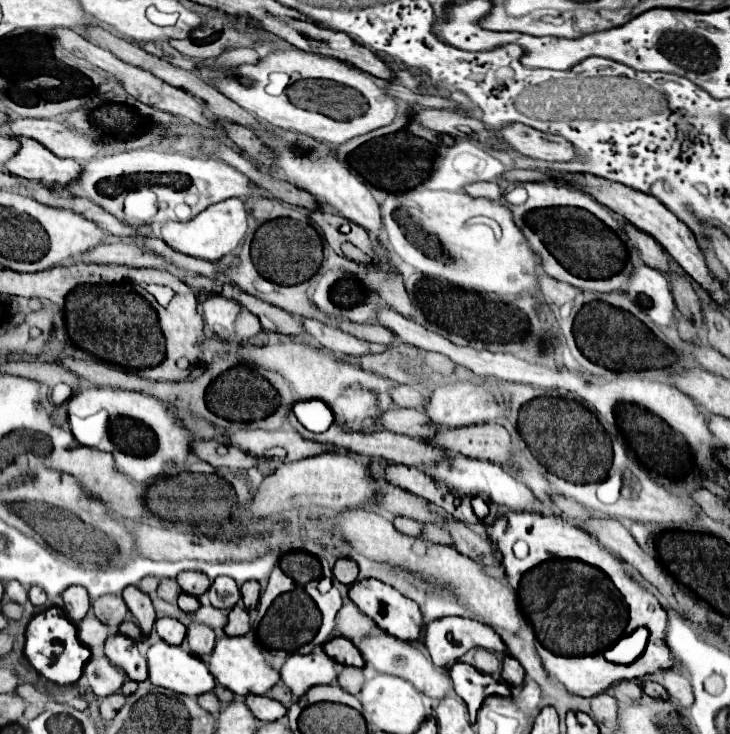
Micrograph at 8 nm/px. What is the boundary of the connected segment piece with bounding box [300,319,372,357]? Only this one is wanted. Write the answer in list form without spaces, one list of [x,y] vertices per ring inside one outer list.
[[[300,319],[300,321],[304,325],[304,329],[314,337],[314,341],[318,341],[320,345],[324,345],[326,349],[330,349],[334,353],[360,357],[360,355],[366,355],[372,351],[368,341],[362,341],[350,333],[344,333],[338,327],[326,325],[326,323],[316,321],[316,319]]]

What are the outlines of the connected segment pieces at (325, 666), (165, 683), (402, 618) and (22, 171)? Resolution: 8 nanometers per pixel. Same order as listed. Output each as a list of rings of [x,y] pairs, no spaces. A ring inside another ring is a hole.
[[[316,645],[308,655],[292,653],[284,663],[280,675],[288,689],[294,693],[294,701],[298,701],[314,685],[332,685],[340,669],[342,665],[328,657],[322,645]]]
[[[164,641],[148,649],[148,673],[154,685],[190,697],[210,693],[216,687],[216,679],[200,657]]]
[[[368,579],[368,581],[360,581],[360,583],[354,583],[350,587],[350,599],[370,617],[376,621],[378,627],[382,627],[386,633],[402,639],[402,641],[410,641],[410,643],[416,643],[416,641],[422,641],[424,639],[424,621],[422,621],[422,611],[420,607],[400,595],[396,589],[392,589],[390,585],[382,583],[382,581],[376,581],[376,579]]]
[[[24,137],[18,139],[20,139],[20,151],[6,163],[12,175],[38,181],[48,189],[54,187],[70,189],[76,183],[82,171],[78,161],[56,157],[52,151],[48,151],[42,143],[36,143],[34,139]]]

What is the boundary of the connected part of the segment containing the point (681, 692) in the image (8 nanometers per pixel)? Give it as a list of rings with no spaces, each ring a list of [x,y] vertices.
[[[668,669],[668,671],[660,671],[656,675],[650,677],[652,681],[660,683],[670,697],[678,699],[682,707],[690,707],[694,703],[694,695],[692,695],[692,685],[690,681],[684,677],[684,673],[680,673],[678,669]]]

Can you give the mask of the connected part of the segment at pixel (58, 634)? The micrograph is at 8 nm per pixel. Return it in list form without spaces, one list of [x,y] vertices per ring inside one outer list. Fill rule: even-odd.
[[[50,607],[30,621],[26,629],[26,649],[24,649],[28,661],[32,667],[46,677],[48,681],[60,683],[60,685],[70,685],[76,683],[82,675],[82,667],[90,657],[88,647],[84,647],[76,635],[76,625],[66,617],[64,609],[60,607]]]

